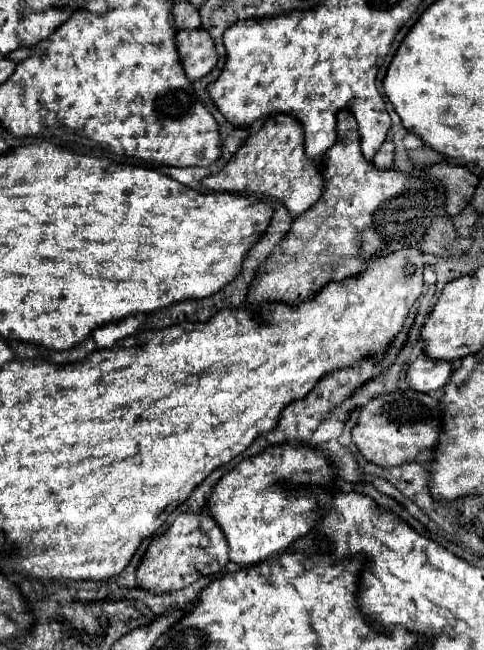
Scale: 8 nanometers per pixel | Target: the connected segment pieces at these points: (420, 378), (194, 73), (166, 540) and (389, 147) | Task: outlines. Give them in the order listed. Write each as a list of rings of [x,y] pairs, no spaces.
[[[418,357],[408,365],[406,383],[414,391],[430,393],[442,389],[452,373],[452,363],[446,361],[430,361],[426,357]]]
[[[202,29],[178,31],[174,45],[176,45],[176,53],[182,61],[184,73],[190,81],[204,77],[206,73],[210,73],[214,69],[218,57],[216,57],[214,43],[206,31],[202,31]]]
[[[182,513],[176,517],[172,527],[164,535],[154,537],[150,541],[136,571],[136,587],[150,591],[154,595],[180,591],[200,577],[214,577],[216,573],[222,573],[226,563],[228,563],[228,545],[214,519],[210,519],[206,513],[204,515]]]
[[[384,141],[384,145],[378,149],[378,153],[374,155],[372,163],[378,169],[388,169],[392,167],[392,155],[394,155],[394,143],[392,141]]]

